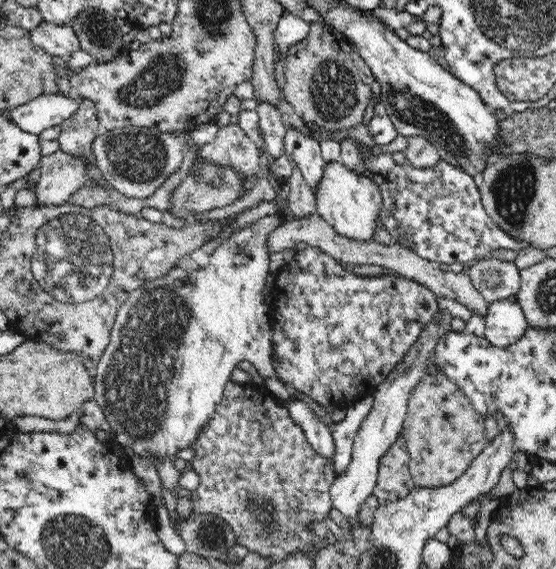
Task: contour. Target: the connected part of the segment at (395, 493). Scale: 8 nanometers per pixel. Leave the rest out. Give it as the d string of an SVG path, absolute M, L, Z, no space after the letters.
M401 434L395 444L381 458L373 495L380 502L394 502L405 498L414 490L410 473L410 455Z

